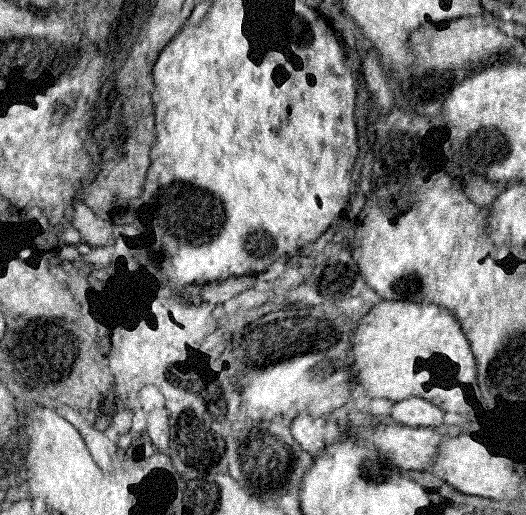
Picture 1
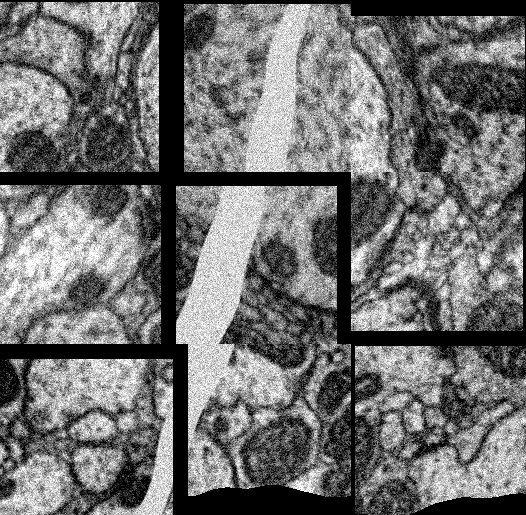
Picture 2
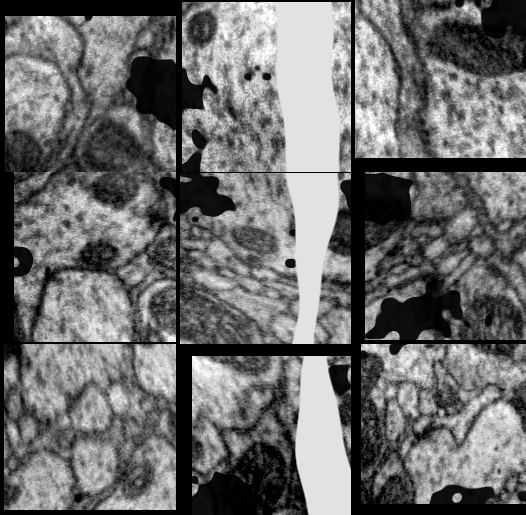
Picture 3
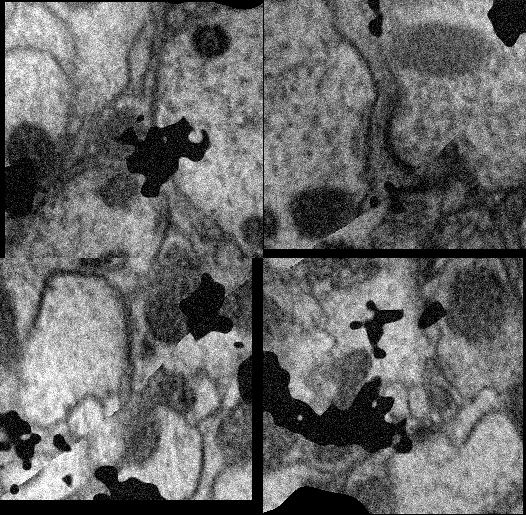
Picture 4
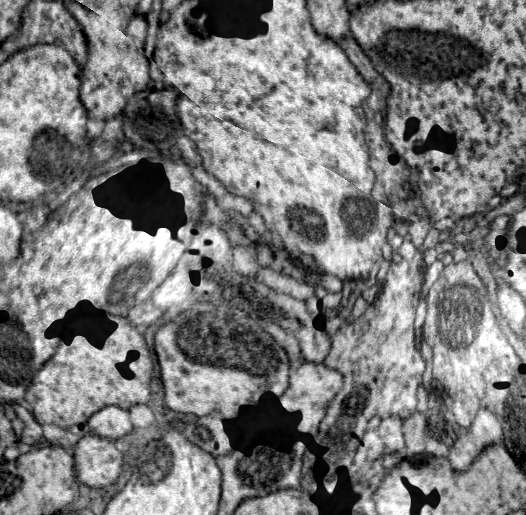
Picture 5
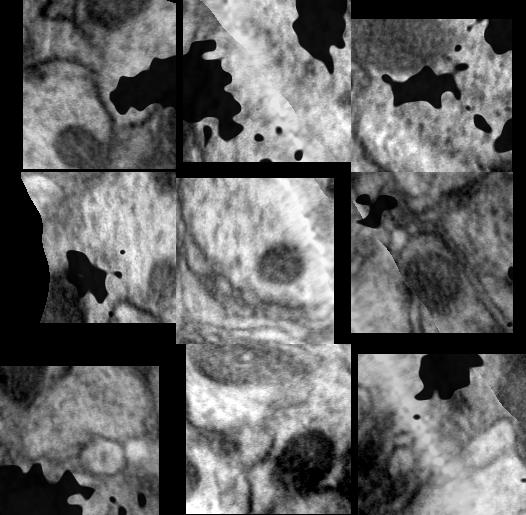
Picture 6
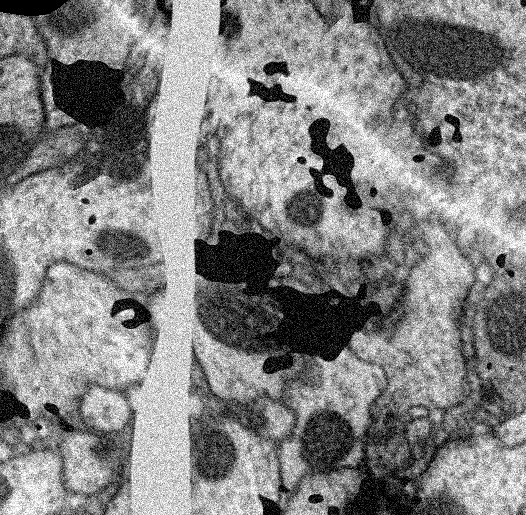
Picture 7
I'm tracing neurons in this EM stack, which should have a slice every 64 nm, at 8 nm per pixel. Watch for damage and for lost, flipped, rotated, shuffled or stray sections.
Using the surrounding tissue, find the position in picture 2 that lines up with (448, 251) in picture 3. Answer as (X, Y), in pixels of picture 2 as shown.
(436, 244)

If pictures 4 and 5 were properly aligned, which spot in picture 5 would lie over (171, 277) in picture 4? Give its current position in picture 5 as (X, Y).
(211, 307)

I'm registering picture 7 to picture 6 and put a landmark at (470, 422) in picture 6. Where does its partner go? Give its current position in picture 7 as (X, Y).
(501, 410)

